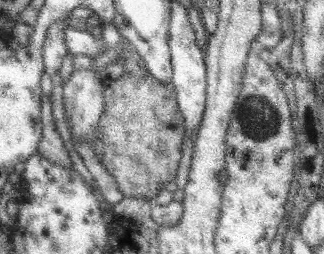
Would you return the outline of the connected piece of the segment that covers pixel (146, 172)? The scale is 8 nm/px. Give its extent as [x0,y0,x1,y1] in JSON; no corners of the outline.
[92,73,185,202]

